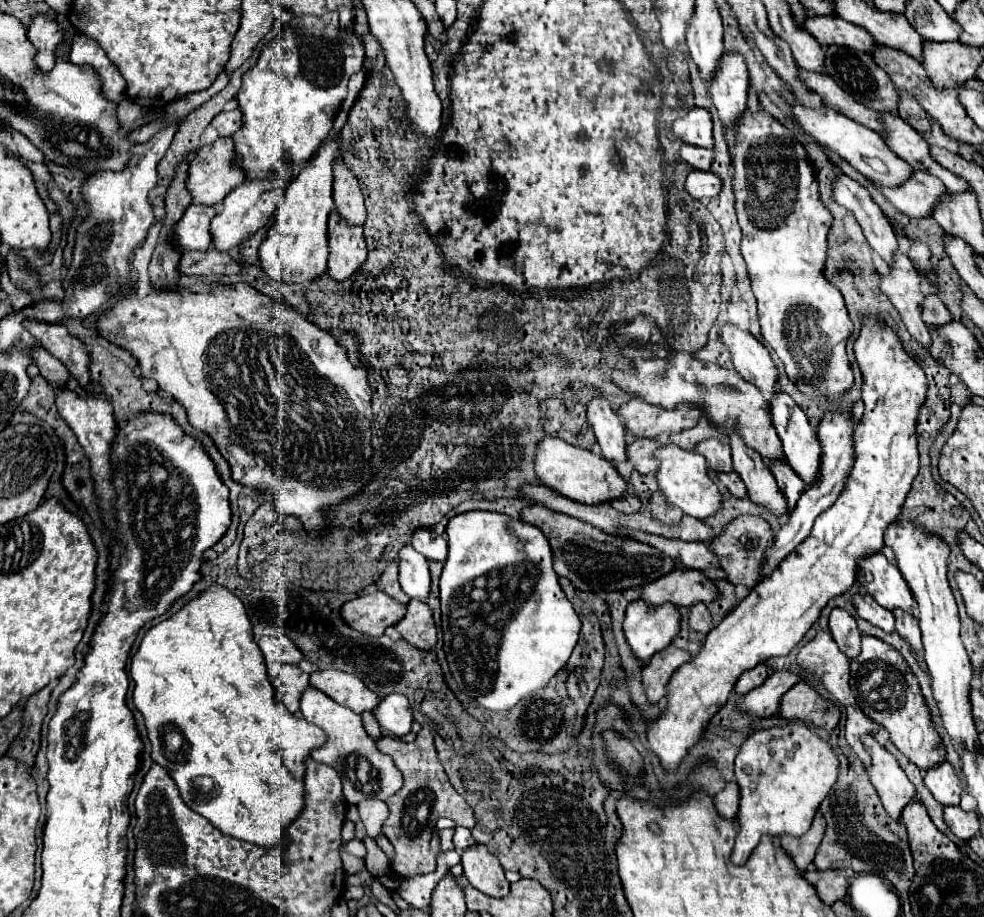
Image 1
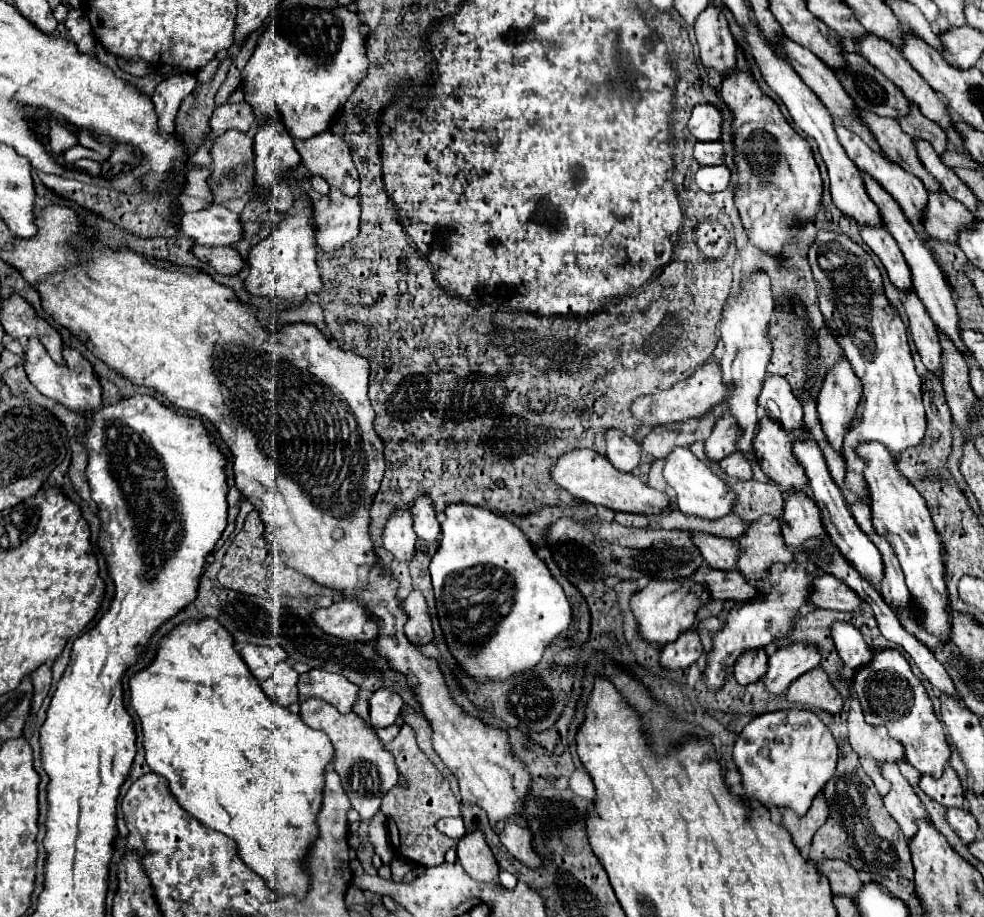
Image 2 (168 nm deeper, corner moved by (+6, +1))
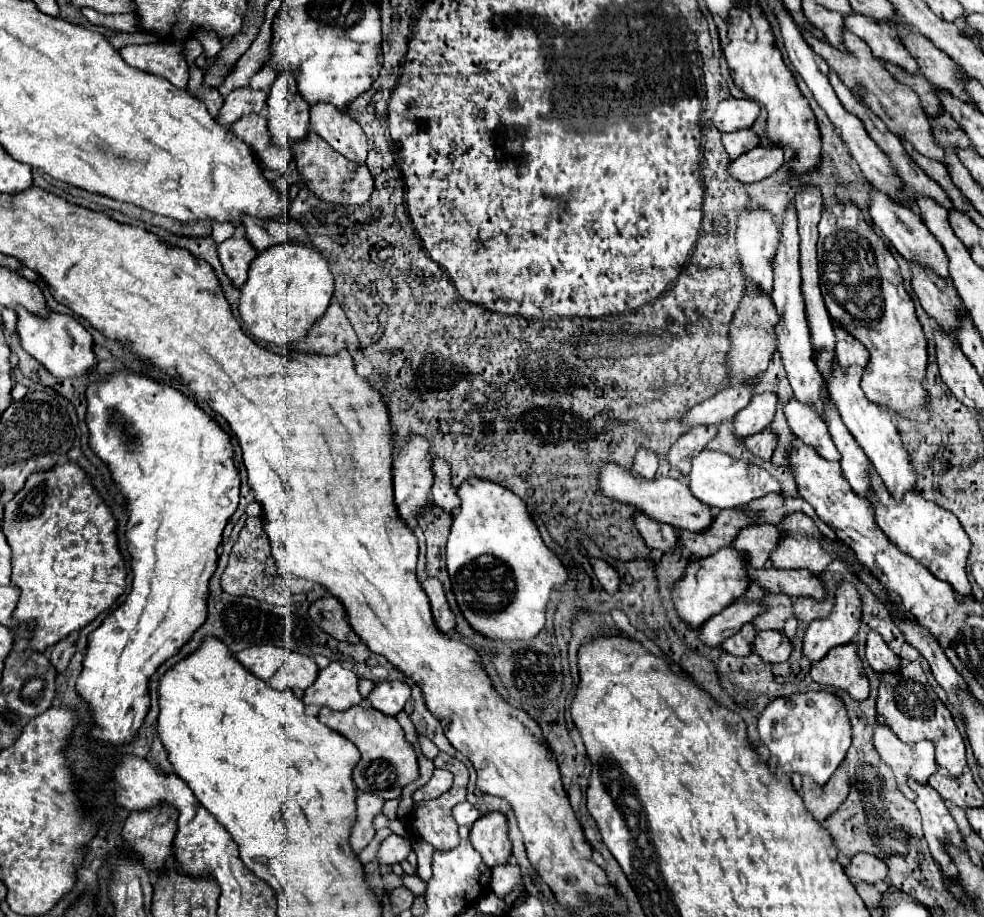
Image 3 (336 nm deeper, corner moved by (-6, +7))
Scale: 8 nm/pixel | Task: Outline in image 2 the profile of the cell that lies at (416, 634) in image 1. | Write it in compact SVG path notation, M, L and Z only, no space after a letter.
M412 591L402 601L402 609L408 615L408 621L406 621L406 627L404 627L406 637L414 645L430 643L434 633L432 633L432 625L430 625L430 617L428 617L428 607L426 607L424 595L420 591Z

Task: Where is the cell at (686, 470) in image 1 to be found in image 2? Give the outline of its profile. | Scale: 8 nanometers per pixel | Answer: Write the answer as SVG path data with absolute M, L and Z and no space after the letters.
M674 447L668 453L666 465L664 465L664 479L676 491L678 505L680 505L680 511L684 511L684 515L702 517L702 519L720 519L730 513L730 507L734 503L732 489L728 489L728 485L720 477L716 477L708 469L708 465L704 465L690 449Z

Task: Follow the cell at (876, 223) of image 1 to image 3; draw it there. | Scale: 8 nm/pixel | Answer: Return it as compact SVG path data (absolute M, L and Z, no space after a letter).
M910 263L910 269L912 287L928 317L932 317L946 333L956 335L956 305L962 303L956 289L948 281L916 263Z

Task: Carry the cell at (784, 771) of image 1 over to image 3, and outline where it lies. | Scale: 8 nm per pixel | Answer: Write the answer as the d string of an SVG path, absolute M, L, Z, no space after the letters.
M806 691L774 699L758 719L758 733L782 769L810 775L818 785L824 785L844 761L852 729L842 699L826 691Z

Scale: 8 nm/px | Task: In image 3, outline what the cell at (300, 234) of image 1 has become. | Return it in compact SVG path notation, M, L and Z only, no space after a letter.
M300 243L274 245L258 253L248 271L248 281L240 287L240 317L246 331L256 339L276 349L286 349L290 343L302 341L318 317L330 305L334 277L322 253Z

